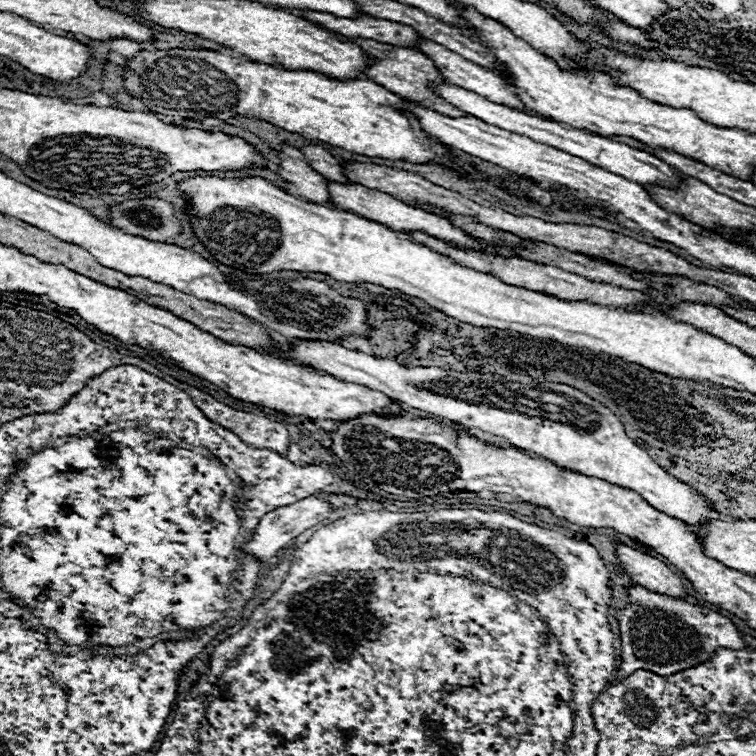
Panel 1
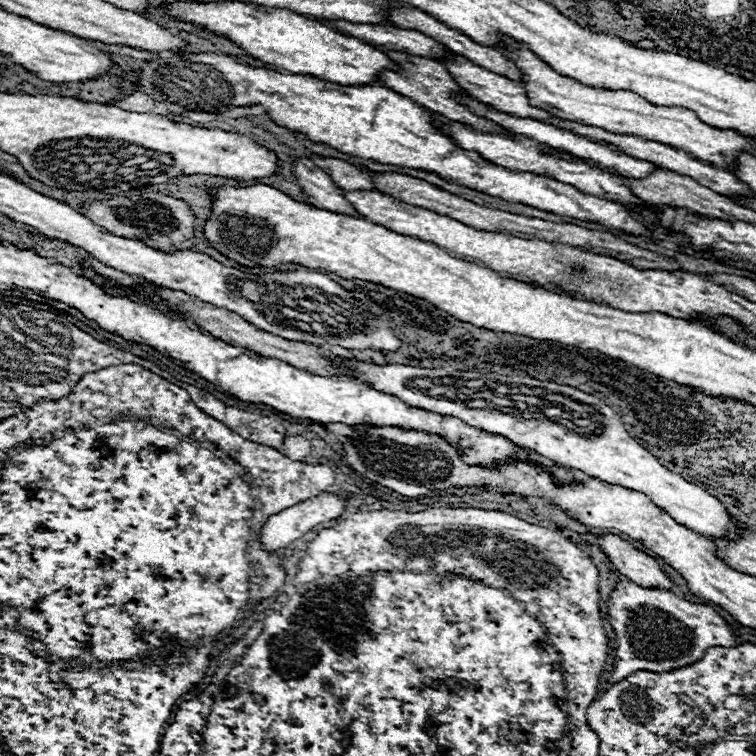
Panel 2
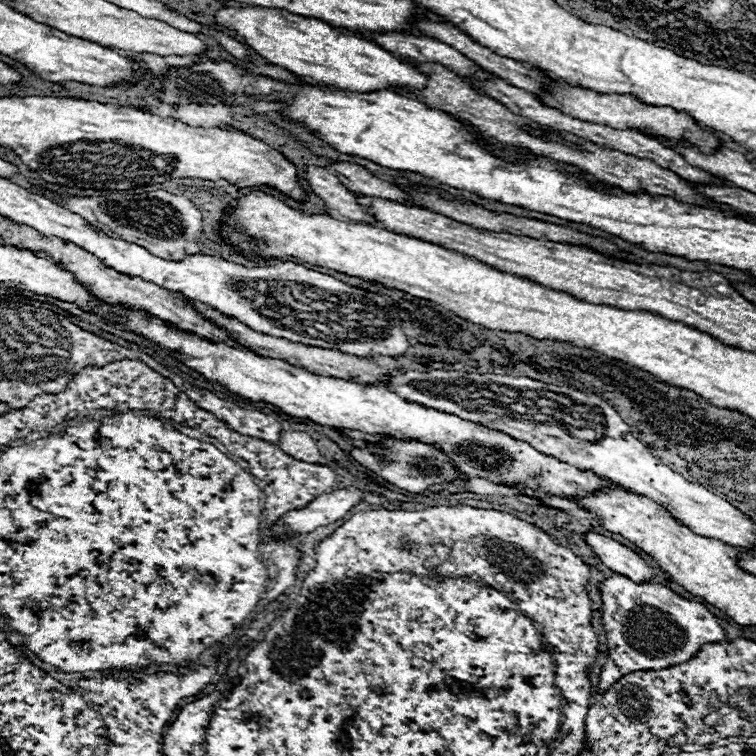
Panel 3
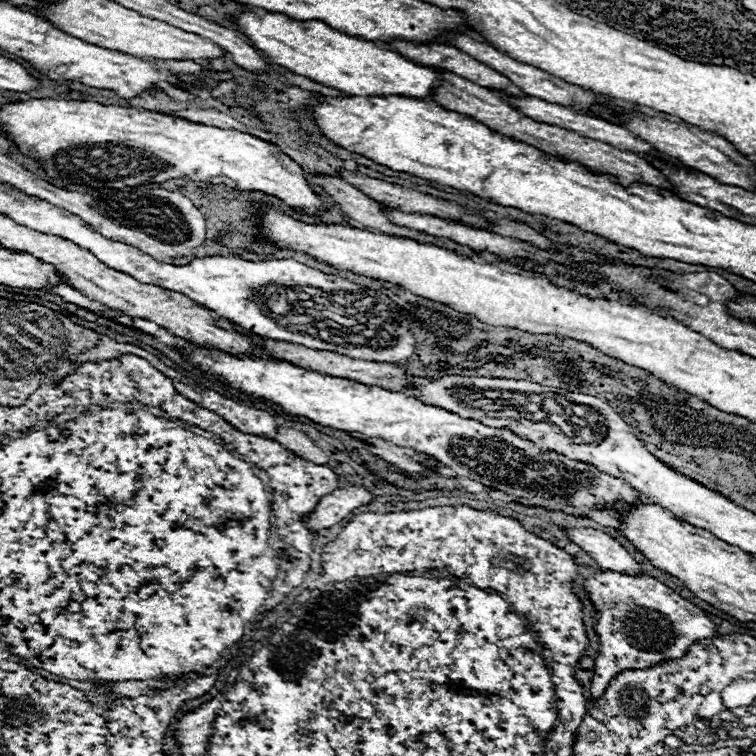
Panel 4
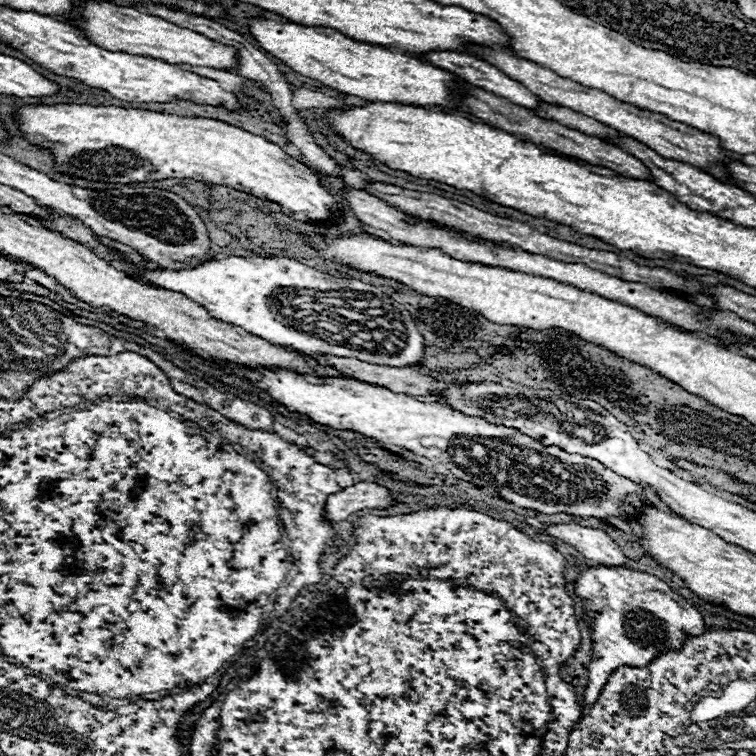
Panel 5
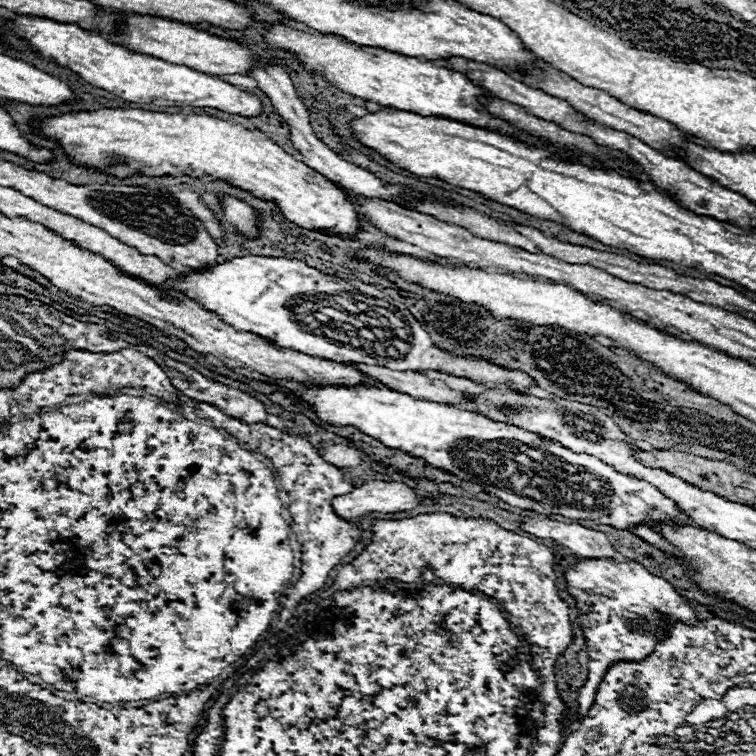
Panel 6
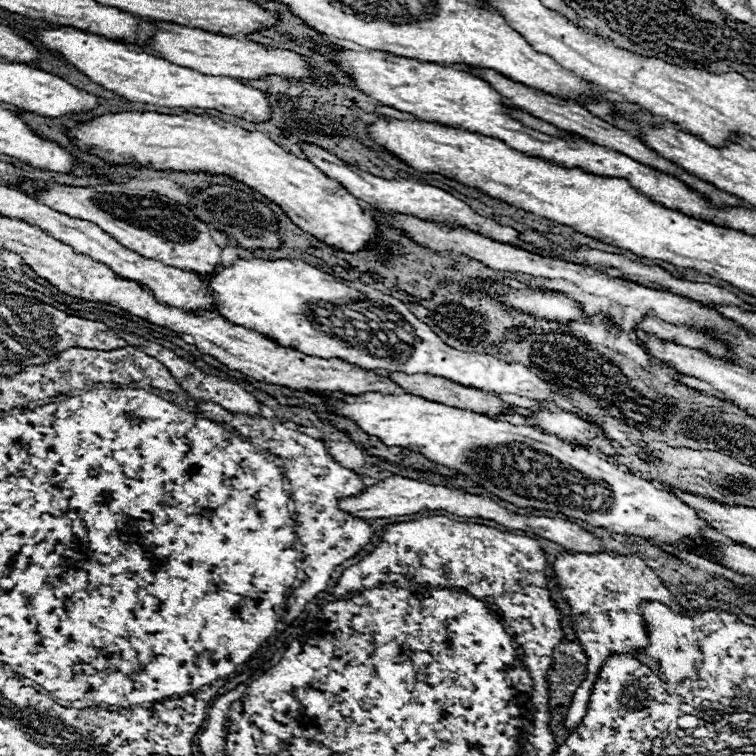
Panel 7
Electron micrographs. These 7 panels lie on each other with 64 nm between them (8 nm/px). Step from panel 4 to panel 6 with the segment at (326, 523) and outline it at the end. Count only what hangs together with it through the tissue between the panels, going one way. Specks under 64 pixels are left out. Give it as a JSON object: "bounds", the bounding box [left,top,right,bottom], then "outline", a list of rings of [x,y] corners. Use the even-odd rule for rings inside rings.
{"bounds":[332,482,420,520],"outline":[[[364,482],[354,492],[336,496],[332,508],[336,516],[354,520],[366,512],[400,512],[420,504],[416,490],[398,482]]]}

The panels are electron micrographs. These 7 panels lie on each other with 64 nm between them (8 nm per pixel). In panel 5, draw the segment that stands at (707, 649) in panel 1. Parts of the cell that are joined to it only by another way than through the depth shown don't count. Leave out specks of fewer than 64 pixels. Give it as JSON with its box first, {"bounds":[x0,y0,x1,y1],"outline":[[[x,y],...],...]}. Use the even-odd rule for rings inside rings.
{"bounds":[576,566,706,706],"outline":[[[592,566],[578,576],[576,594],[596,604],[596,616],[592,618],[592,662],[588,668],[584,706],[592,706],[598,700],[602,686],[616,668],[644,668],[662,650],[682,648],[686,636],[706,632],[704,616],[686,598],[676,594],[660,578],[640,570]]]}

